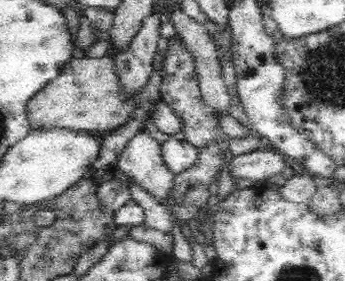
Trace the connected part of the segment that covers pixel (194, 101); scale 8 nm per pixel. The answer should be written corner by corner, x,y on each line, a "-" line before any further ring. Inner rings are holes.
178,34
169,39
165,59
162,62
162,83
160,87
160,99
166,102
178,115
182,124
181,132
198,150
204,145
210,145
212,141
225,141
230,137
222,132
222,128
216,123
214,112
210,106
206,105
201,97
201,90
198,83
198,72
195,71
194,58
190,55
190,50
186,44
182,43

